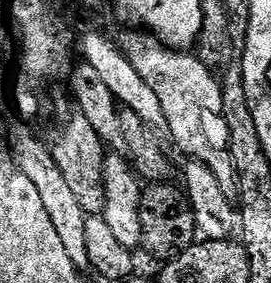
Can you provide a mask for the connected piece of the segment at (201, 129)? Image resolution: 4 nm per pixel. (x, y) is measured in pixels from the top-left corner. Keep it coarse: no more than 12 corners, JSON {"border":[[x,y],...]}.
{"border":[[127,31],[184,158],[239,196],[220,78],[191,51]]}

